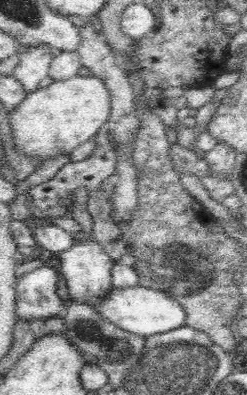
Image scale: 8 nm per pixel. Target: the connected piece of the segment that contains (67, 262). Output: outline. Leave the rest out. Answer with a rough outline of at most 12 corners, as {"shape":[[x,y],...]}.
{"shape":[[97,241],[56,256],[72,301],[98,305],[113,287],[114,260]]}

